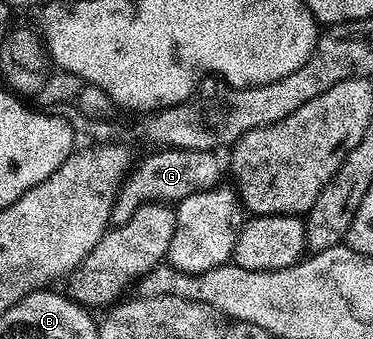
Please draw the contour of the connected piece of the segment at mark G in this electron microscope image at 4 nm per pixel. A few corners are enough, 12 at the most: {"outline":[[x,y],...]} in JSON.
{"outline":[[158,148],[113,201],[122,225],[139,207],[176,203],[227,177],[212,149]]}

